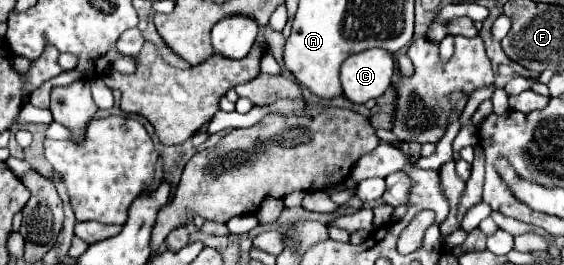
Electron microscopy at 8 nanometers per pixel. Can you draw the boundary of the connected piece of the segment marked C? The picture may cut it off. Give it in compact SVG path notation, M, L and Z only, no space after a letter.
M368 49L358 55L350 55L340 69L344 95L352 103L378 99L390 87L392 73L394 59L384 49Z

